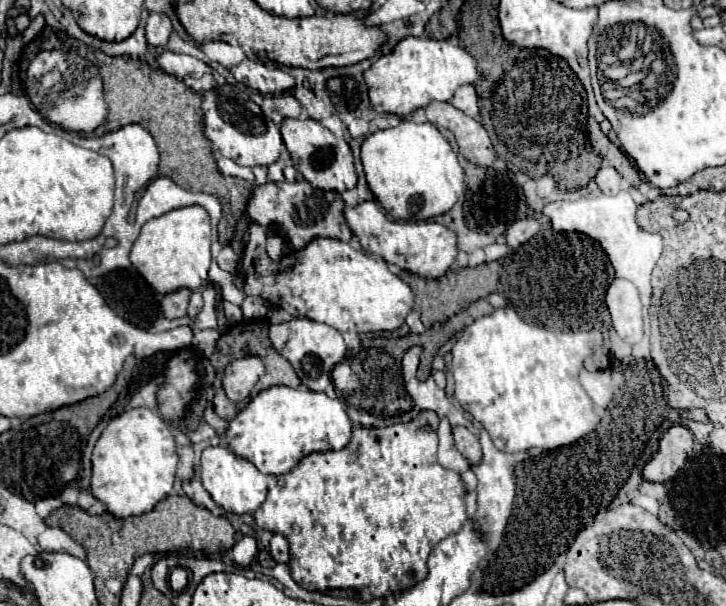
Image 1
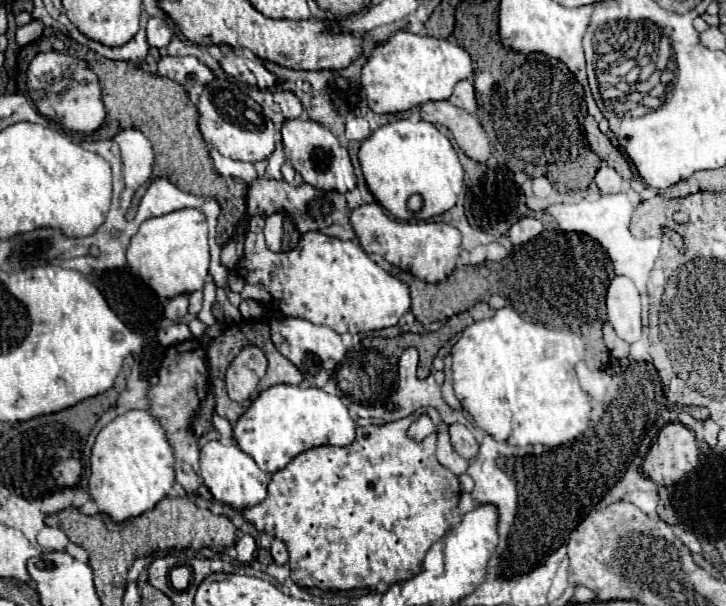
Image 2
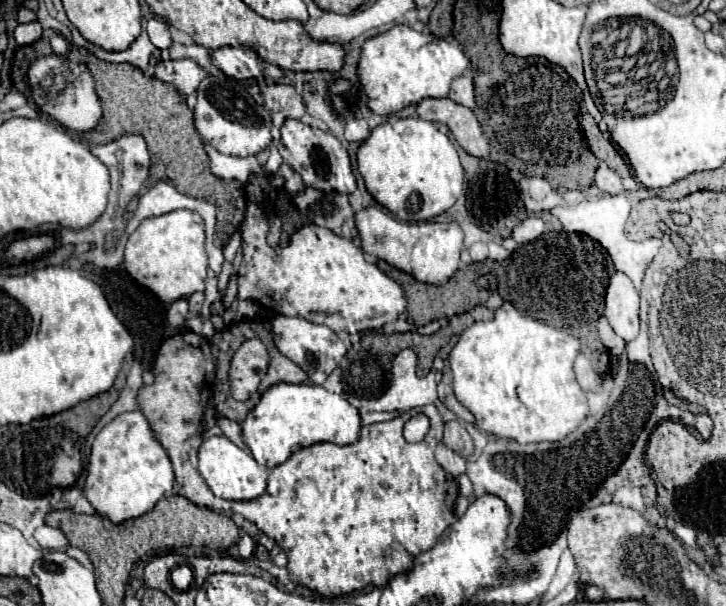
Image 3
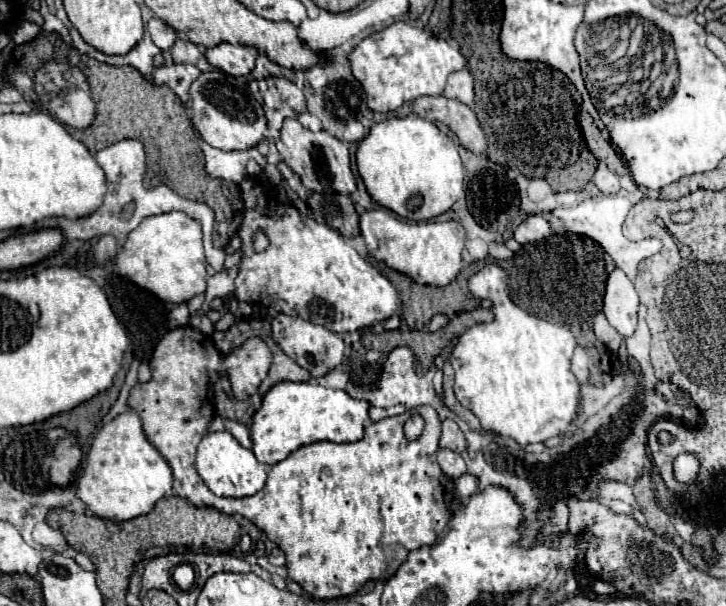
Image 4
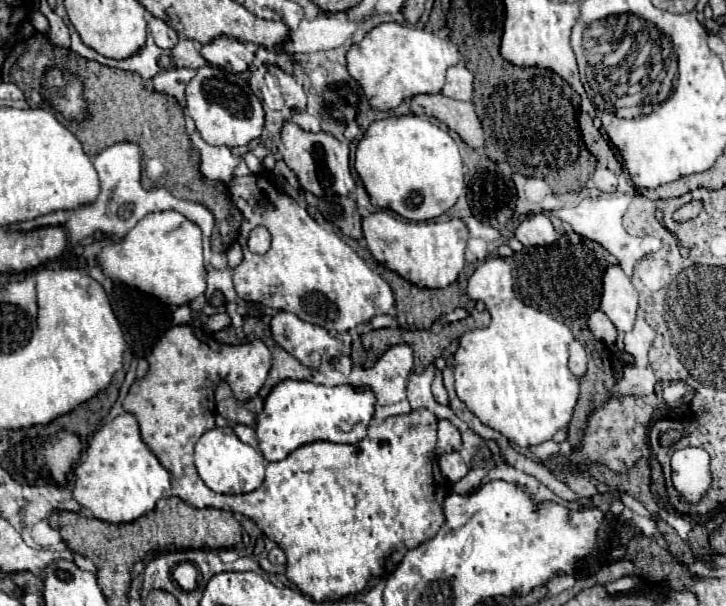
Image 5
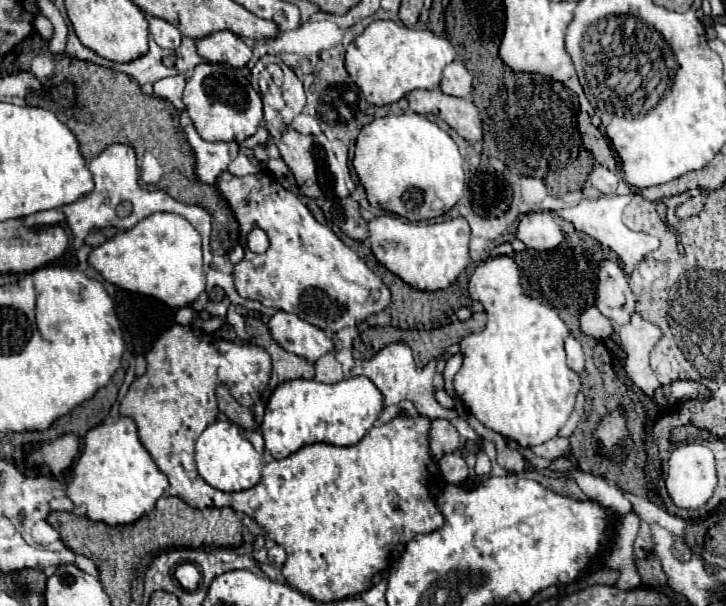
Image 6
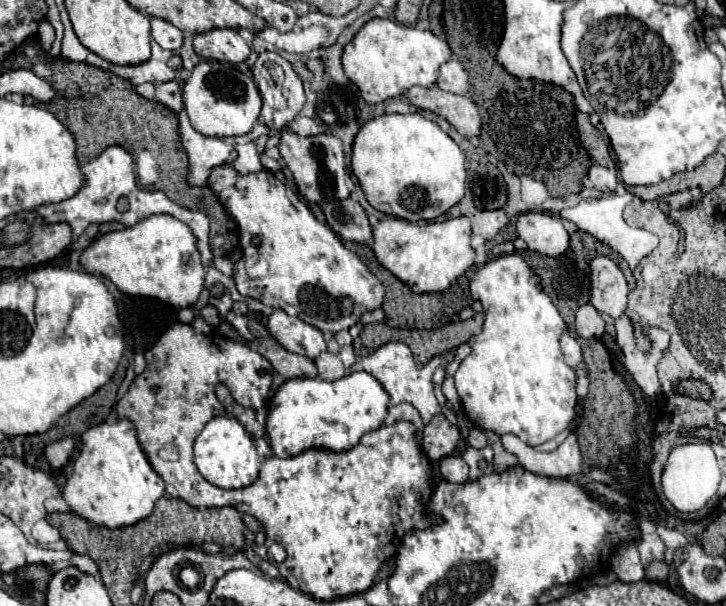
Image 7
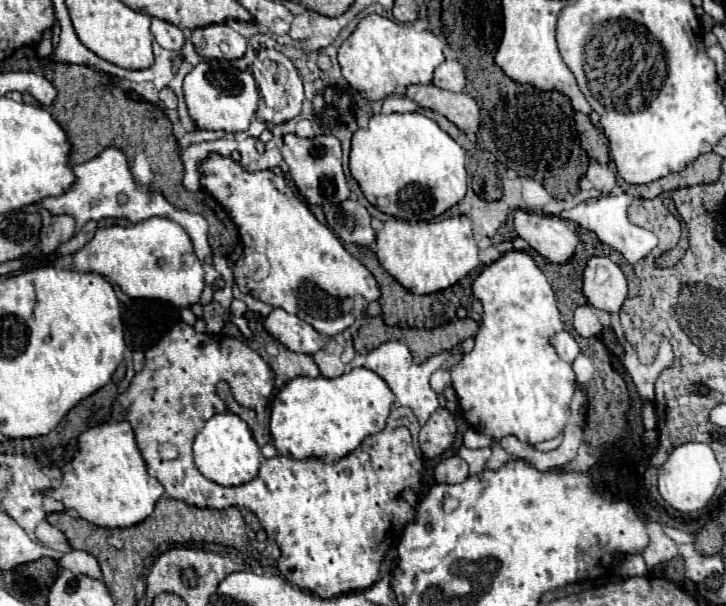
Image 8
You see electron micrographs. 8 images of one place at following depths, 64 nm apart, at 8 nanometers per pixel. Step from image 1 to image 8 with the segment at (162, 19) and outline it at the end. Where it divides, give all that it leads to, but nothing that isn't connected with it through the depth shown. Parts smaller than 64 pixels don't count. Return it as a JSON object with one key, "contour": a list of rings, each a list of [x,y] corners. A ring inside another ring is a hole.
{"contour":[[[152,18],[152,34],[156,42],[166,50],[182,50],[184,46],[184,32],[178,26],[160,18]]]}

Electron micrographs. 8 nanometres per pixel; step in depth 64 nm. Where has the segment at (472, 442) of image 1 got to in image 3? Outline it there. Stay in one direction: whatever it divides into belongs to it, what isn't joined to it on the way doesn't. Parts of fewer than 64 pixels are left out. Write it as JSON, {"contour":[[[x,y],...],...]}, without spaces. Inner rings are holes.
{"contour":[[[456,420],[444,424],[444,438],[442,438],[442,442],[444,442],[450,450],[454,450],[456,454],[460,454],[460,456],[464,456],[464,458],[468,458],[468,456],[472,454],[472,450],[474,450],[474,444],[472,444],[470,434],[468,434],[466,428],[464,428],[462,424],[458,424]]]}

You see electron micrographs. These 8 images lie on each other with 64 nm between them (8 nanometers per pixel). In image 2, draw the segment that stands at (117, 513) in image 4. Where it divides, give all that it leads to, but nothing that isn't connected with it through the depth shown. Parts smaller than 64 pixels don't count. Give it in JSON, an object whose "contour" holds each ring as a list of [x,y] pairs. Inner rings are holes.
{"contour":[[[130,410],[122,416],[116,416],[110,424],[106,424],[100,430],[92,446],[90,480],[88,480],[90,498],[96,502],[100,512],[108,514],[114,522],[140,516],[152,510],[162,498],[170,496],[172,486],[174,486],[174,452],[166,440],[166,432],[148,410]]]}

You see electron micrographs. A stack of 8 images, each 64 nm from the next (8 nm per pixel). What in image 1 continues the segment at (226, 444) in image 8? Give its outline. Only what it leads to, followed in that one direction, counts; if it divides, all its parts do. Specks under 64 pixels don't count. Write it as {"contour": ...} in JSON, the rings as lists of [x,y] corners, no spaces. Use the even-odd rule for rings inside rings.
{"contour":[[[208,446],[202,452],[200,466],[202,466],[202,470],[200,470],[202,484],[210,492],[214,502],[220,504],[224,510],[236,512],[236,514],[256,512],[266,498],[270,480],[274,480],[274,478],[262,474],[252,462],[236,456],[228,446]]]}

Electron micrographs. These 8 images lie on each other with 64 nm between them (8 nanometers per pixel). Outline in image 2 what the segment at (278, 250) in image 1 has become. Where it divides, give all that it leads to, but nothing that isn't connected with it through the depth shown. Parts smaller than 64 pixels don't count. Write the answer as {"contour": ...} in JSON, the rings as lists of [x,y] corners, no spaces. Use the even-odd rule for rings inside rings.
{"contour":[[[270,214],[266,218],[266,226],[264,226],[264,234],[266,234],[266,244],[272,252],[280,250],[280,242],[282,242],[282,216]]]}

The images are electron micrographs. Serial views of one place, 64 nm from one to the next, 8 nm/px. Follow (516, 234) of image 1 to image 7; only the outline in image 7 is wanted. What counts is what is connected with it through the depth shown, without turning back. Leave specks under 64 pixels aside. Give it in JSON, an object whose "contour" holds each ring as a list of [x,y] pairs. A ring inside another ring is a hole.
{"contour":[[[524,212],[516,224],[518,236],[530,250],[558,258],[570,246],[570,234],[562,226],[562,220],[548,212]]]}

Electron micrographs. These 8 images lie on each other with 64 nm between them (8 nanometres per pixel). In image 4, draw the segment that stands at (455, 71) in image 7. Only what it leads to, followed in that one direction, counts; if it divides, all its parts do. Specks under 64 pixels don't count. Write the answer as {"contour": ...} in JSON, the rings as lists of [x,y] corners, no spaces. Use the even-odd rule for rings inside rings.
{"contour":[[[462,68],[462,70],[456,70],[454,74],[450,74],[448,78],[448,84],[446,84],[446,90],[444,90],[444,96],[446,98],[454,98],[454,100],[460,100],[468,106],[474,104],[474,82],[472,82],[472,74]]]}

